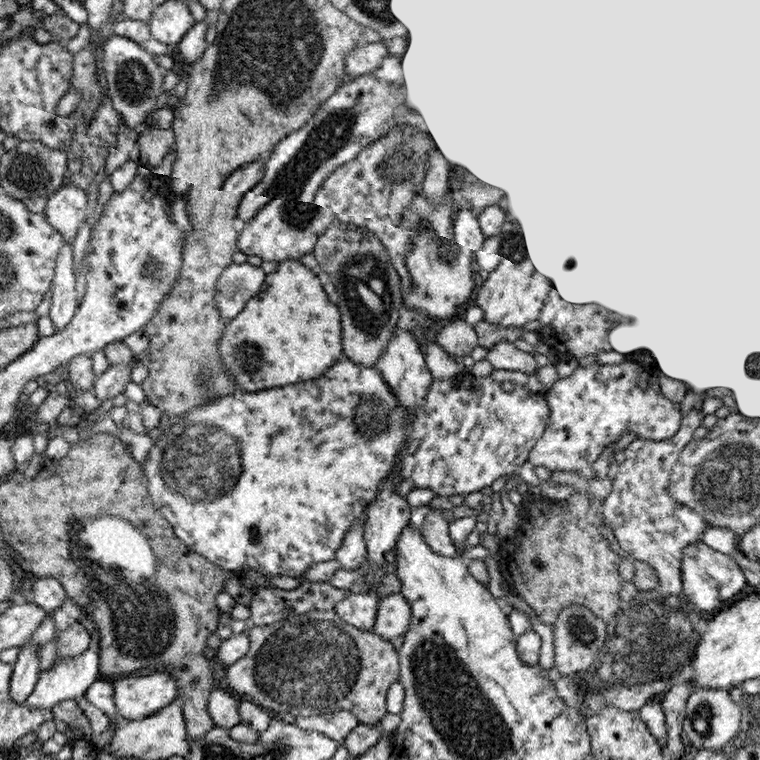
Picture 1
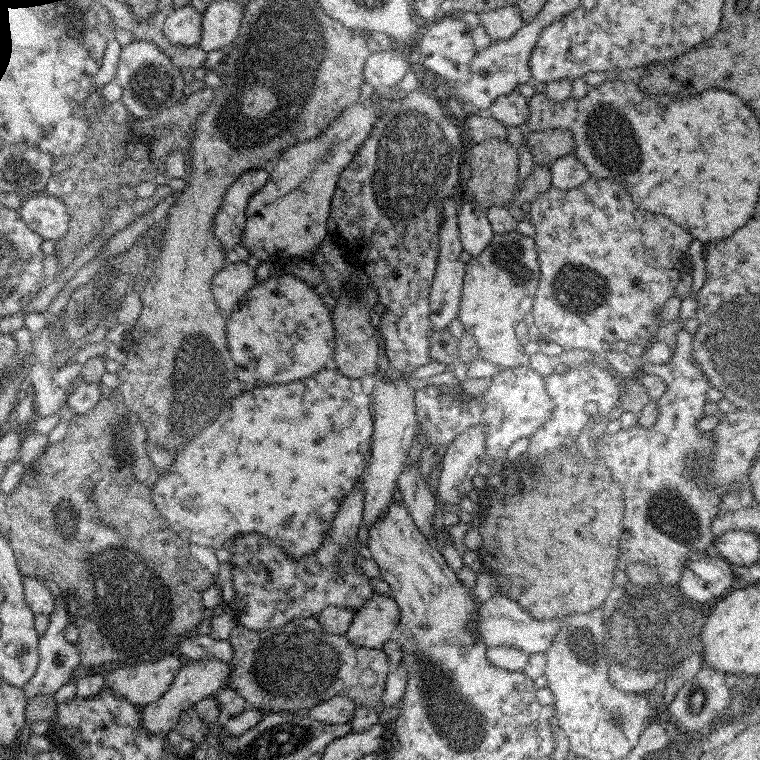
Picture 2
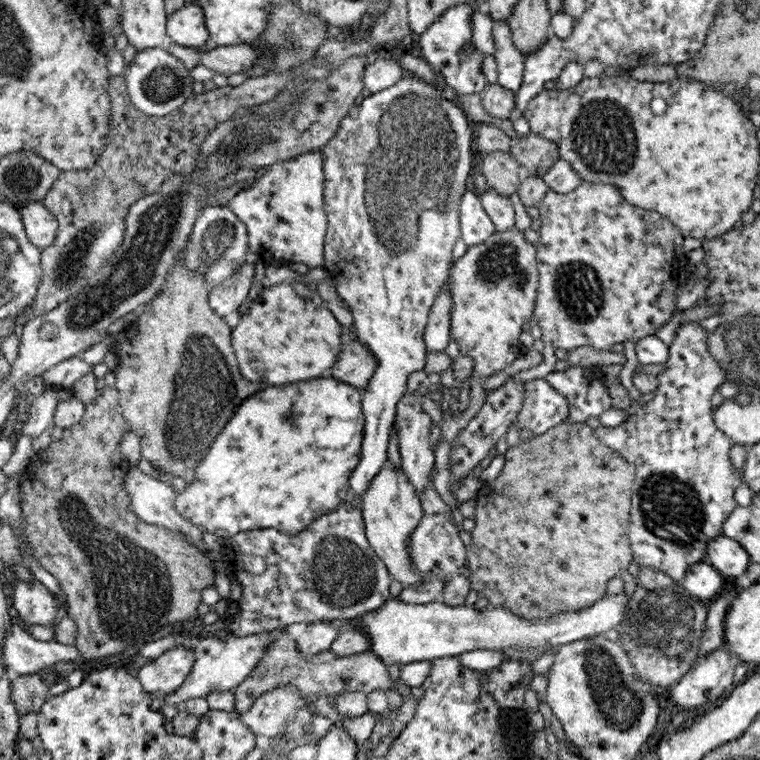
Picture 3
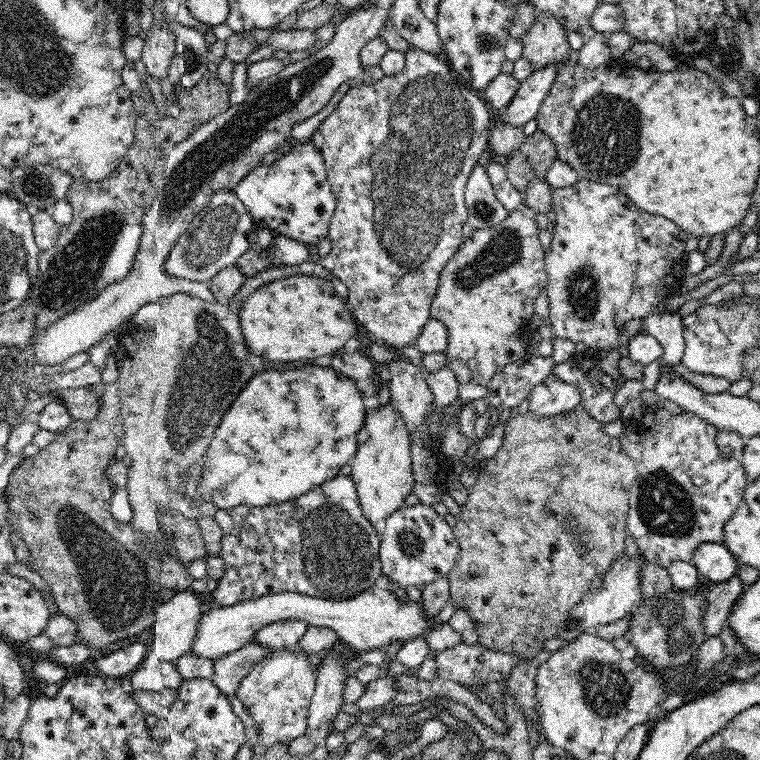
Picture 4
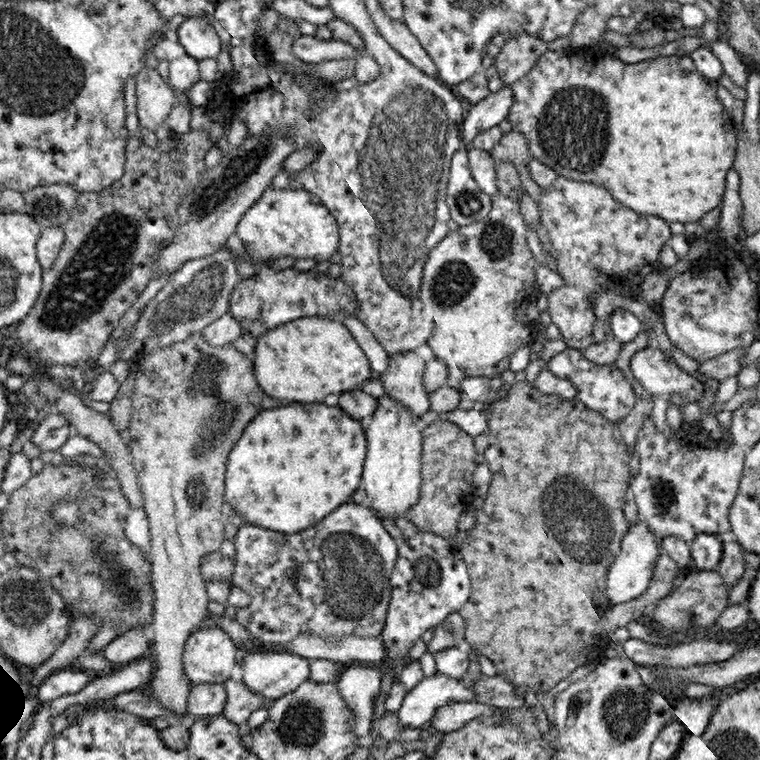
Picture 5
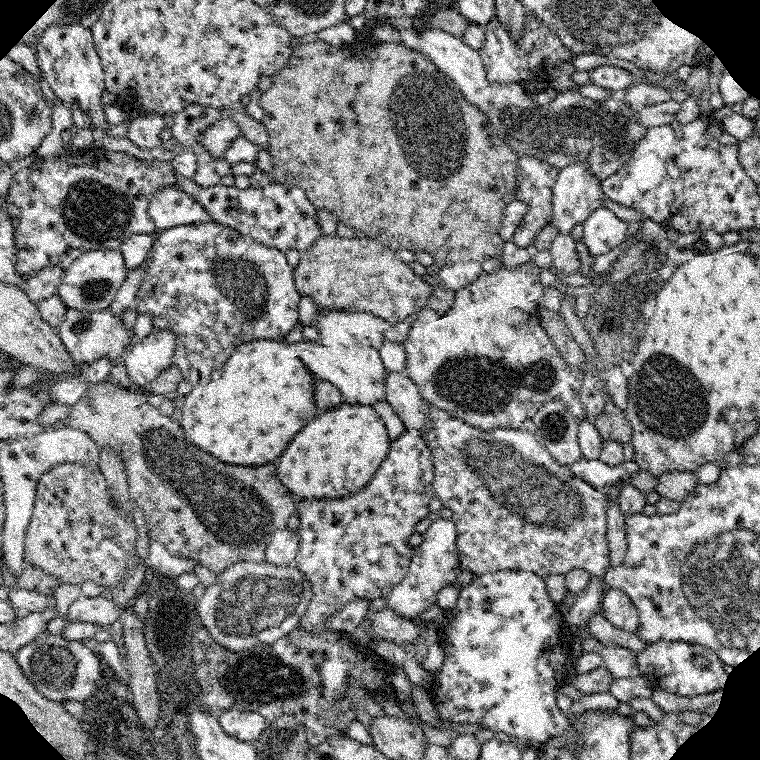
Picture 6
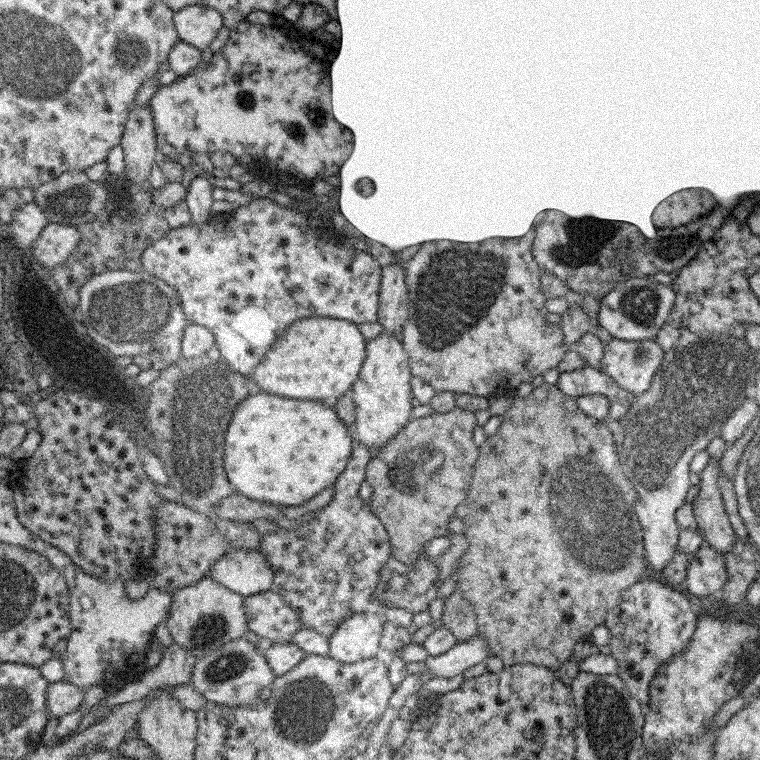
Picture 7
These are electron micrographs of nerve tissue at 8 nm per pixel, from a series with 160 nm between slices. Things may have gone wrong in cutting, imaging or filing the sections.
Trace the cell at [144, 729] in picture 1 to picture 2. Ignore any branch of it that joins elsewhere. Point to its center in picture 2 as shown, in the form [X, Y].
[202, 679]

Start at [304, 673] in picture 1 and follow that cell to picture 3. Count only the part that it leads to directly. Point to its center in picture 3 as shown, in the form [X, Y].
[283, 666]

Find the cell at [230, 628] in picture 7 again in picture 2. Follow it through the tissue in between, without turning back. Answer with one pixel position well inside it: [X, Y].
[143, 683]

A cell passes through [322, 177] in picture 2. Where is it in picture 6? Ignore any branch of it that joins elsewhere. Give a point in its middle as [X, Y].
[435, 562]

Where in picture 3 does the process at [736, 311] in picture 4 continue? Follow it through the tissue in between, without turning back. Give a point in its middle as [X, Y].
[685, 487]

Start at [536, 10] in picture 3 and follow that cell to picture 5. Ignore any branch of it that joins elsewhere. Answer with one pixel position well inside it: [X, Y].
[521, 53]

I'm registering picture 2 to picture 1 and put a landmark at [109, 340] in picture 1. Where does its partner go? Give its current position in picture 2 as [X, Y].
[98, 336]

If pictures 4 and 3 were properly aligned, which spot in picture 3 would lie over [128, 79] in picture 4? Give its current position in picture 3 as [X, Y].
[113, 76]

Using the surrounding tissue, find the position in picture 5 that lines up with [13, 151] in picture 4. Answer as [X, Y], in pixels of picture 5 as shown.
[10, 166]

